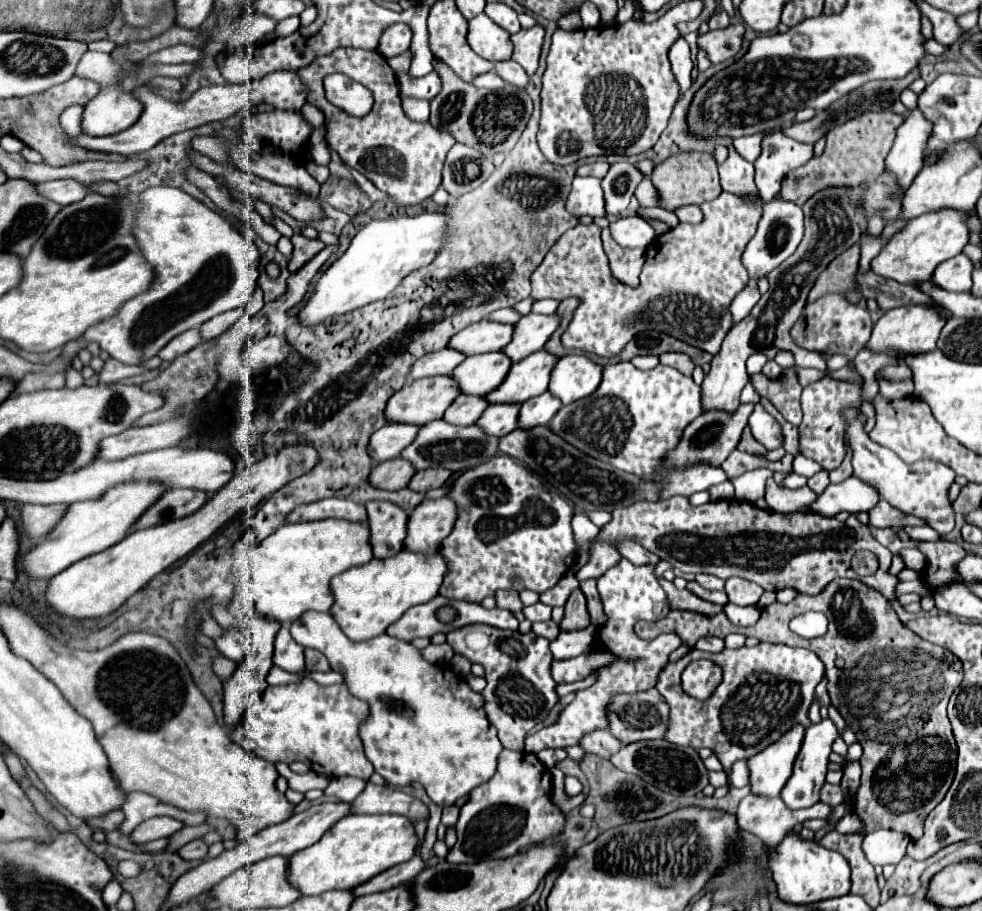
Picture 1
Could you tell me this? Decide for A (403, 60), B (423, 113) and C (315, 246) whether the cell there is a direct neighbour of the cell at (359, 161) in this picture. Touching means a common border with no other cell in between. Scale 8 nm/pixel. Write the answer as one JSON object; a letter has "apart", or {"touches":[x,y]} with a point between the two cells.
{"A":{"touches":[390,67]},"B":{"touches":[408,115]},"C":"apart"}

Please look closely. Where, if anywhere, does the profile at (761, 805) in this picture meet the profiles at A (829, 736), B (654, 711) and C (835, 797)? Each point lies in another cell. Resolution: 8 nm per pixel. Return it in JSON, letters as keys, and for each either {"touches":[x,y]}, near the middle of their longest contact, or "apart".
{"A":{"touches":[795,809]},"B":"apart","C":{"touches":[825,803]}}

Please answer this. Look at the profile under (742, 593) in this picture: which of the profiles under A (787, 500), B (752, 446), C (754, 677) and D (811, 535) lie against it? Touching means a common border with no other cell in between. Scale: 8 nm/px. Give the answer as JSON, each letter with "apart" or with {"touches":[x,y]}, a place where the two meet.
{"A":"apart","B":"apart","C":"apart","D":{"touches":[748,580]}}

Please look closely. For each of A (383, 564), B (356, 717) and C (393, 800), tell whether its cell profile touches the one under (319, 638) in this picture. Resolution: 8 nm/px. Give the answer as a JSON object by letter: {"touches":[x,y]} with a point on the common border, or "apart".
{"A":{"touches":[347,636]},"B":{"touches":[361,724]},"C":{"touches":[395,786]}}

